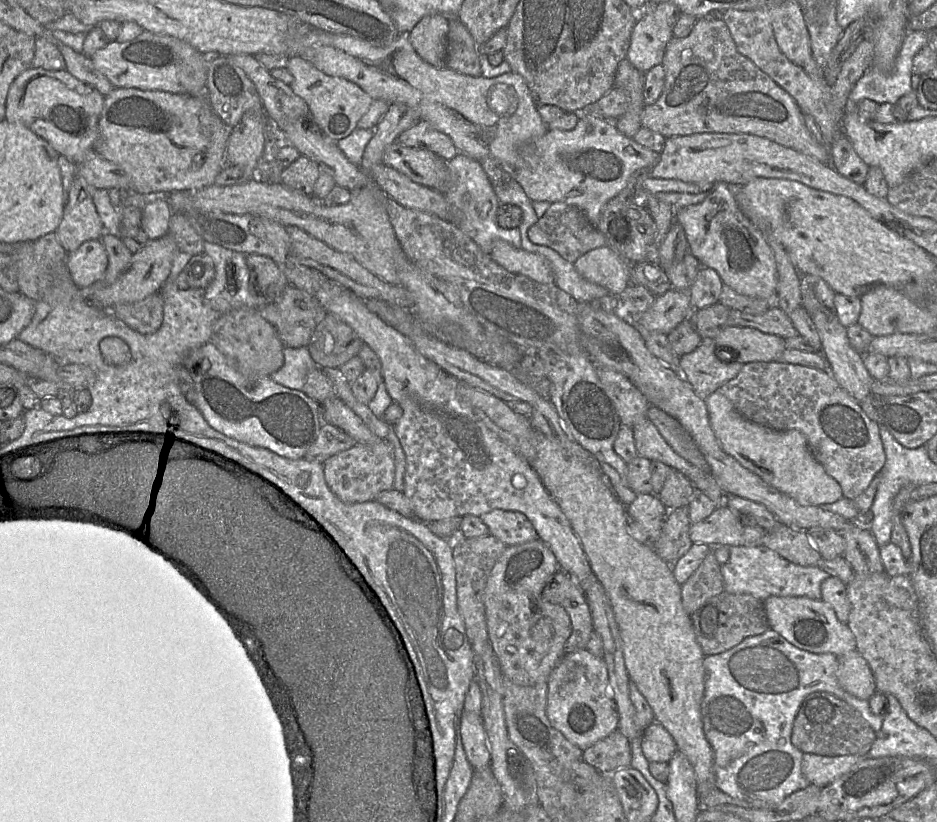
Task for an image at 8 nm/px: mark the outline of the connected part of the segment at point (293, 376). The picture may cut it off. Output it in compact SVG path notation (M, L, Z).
M284 346L284 363L270 375L282 386L303 391L308 373L318 367L310 355L308 347L290 348Z

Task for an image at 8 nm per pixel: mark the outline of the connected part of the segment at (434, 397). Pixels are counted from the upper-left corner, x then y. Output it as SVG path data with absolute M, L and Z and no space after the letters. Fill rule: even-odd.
M334 284L329 291L329 301L326 303L325 311L329 314L337 316L343 322L348 324L359 336L359 338L367 344L379 357L382 364L382 378L387 387L388 393L393 399L394 403L401 406L403 414L401 418L395 423L394 431L399 438L403 451L406 455L406 472L404 477L404 489L403 494L409 499L416 519L423 521L424 523L430 523L436 520L443 520L451 517L463 517L465 515L481 516L484 513L488 513L495 509L502 509L507 511L517 511L523 513L533 525L536 530L539 539L542 540L554 554L558 563L558 568L569 573L579 583L584 591L584 583L591 574L594 574L590 568L587 557L581 547L579 538L574 533L567 517L545 488L541 479L536 471L532 468L530 463L523 459L517 452L515 452L510 446L503 442L494 432L492 432L479 418L476 411L471 404L459 393L459 382L453 376L445 372L436 363L429 360L421 353L419 353L413 344L408 340L406 336L401 334L395 328L391 327L387 323L381 320L379 316L370 311L365 305L364 301L356 296L351 290L341 286L340 284Z

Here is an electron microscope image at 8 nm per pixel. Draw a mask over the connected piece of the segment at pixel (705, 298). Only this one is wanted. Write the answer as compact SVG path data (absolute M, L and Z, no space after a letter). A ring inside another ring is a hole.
M701 266L690 288L691 305L694 310L717 304L723 285L716 270Z

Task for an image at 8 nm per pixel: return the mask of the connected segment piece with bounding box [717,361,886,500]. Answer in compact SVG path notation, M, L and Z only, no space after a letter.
M778 361L749 362L743 364L737 376L717 391L728 398L739 413L754 423L775 430L800 431L805 436L813 457L839 483L843 496L847 499L858 497L885 463L879 425L866 415L859 402L839 385L829 371Z

